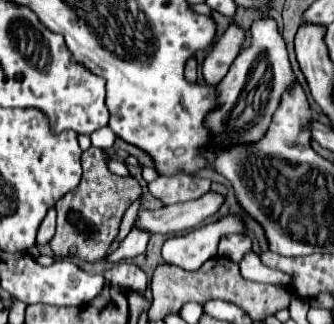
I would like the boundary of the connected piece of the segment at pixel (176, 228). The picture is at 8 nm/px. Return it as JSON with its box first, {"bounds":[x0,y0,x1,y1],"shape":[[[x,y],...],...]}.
{"bounds":[135,192,223,234],"shape":[[[207,192],[199,200],[179,202],[171,206],[163,206],[159,210],[143,210],[139,208],[135,226],[149,234],[179,234],[183,230],[197,228],[205,218],[217,212],[223,204],[223,196],[215,192]]]}

